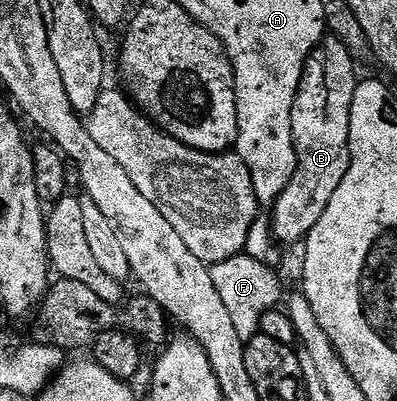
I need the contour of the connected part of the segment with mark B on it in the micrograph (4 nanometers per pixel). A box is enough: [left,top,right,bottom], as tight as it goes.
[269,35,357,242]

